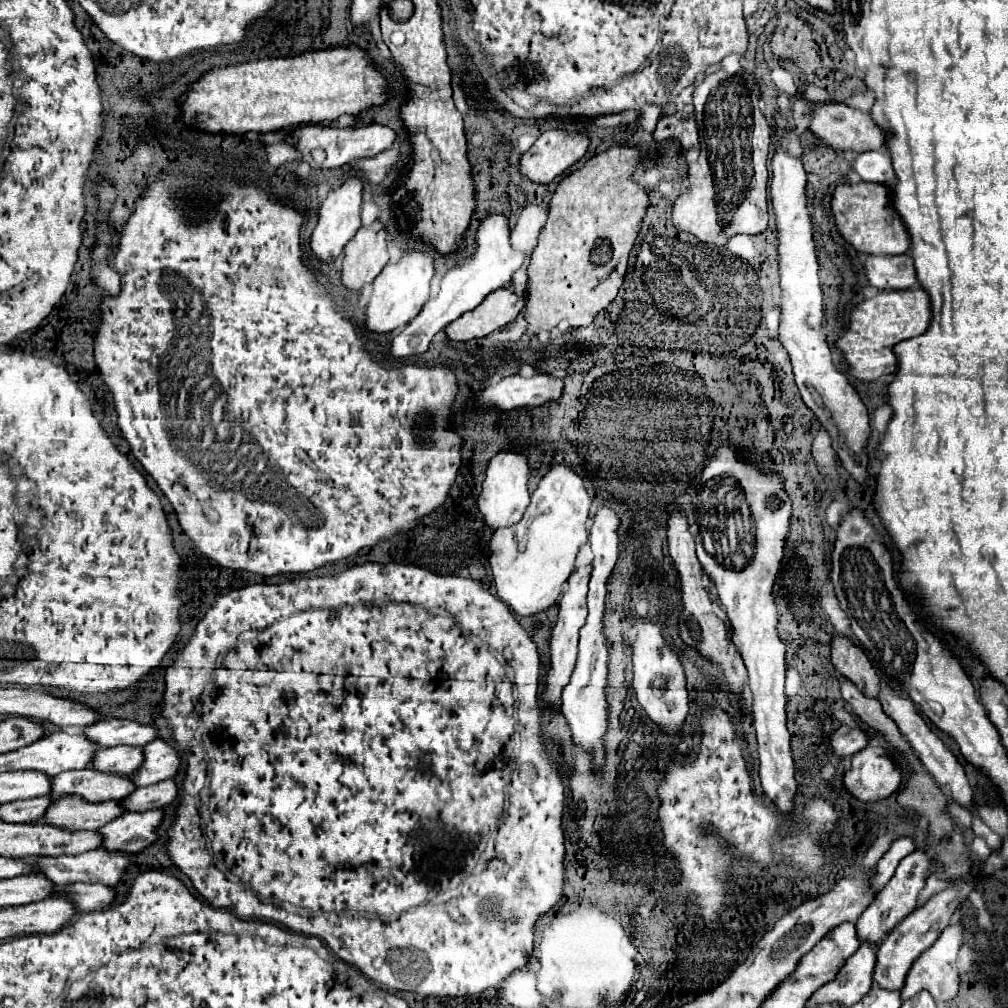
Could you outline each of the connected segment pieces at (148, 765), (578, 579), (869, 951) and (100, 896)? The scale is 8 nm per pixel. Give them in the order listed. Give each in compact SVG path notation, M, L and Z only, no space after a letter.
M155 739L147 747L143 747L143 753L145 753L143 767L131 775L137 787L153 785L177 775L181 767L181 757L167 741Z
M591 565L587 567L577 567L569 581L567 581L567 591L563 593L561 601L559 601L559 619L557 625L553 627L553 635L551 635L551 669L547 673L545 679L545 691L543 691L543 701L547 703L547 709L553 713L561 711L561 691L563 687L569 683L571 679L571 671L575 669L577 663L577 641L579 641L579 629L585 625L585 617L587 617L587 583L589 583L589 573L591 573Z
M861 943L855 955L851 955L851 959L847 959L847 963L835 975L835 979L811 995L807 1007L819 1007L831 1001L841 1001L845 1007L857 1003L871 989L871 967L875 967L877 949L879 943Z
M73 883L67 887L55 887L59 893L67 893L79 909L83 911L95 911L95 909L107 909L115 901L115 889L107 885L87 885L87 883Z

